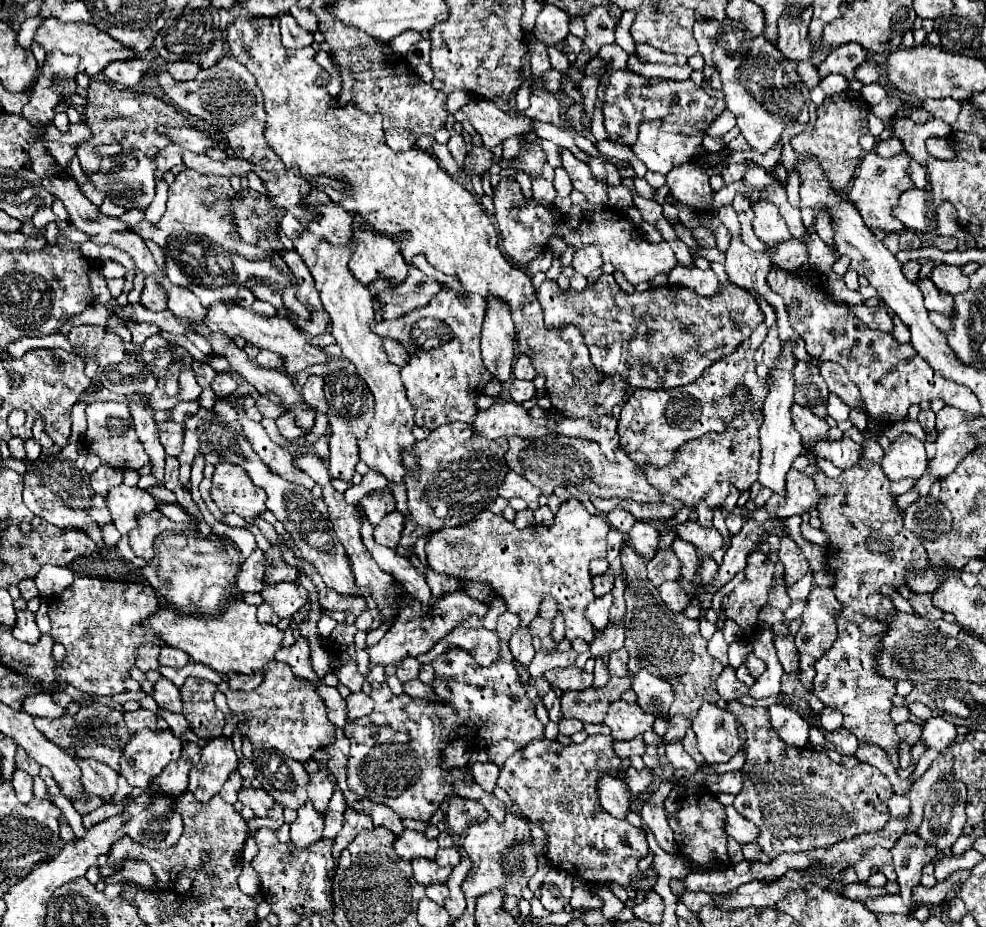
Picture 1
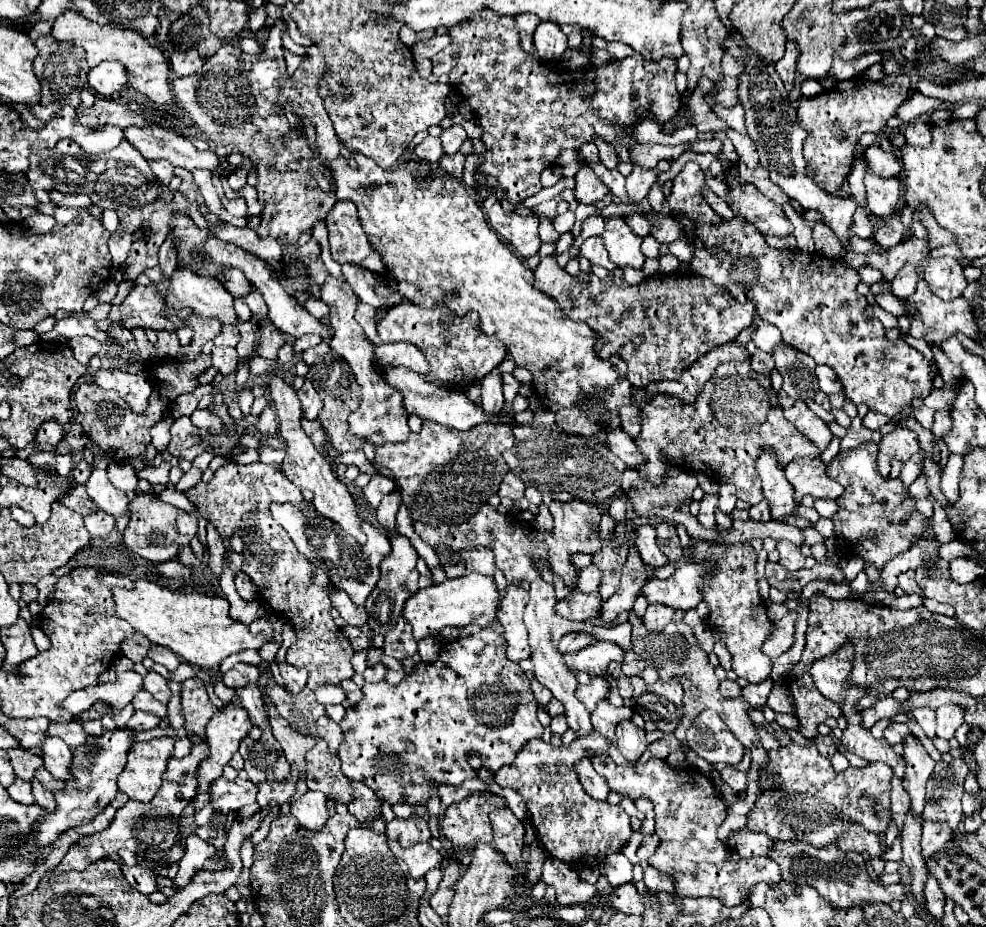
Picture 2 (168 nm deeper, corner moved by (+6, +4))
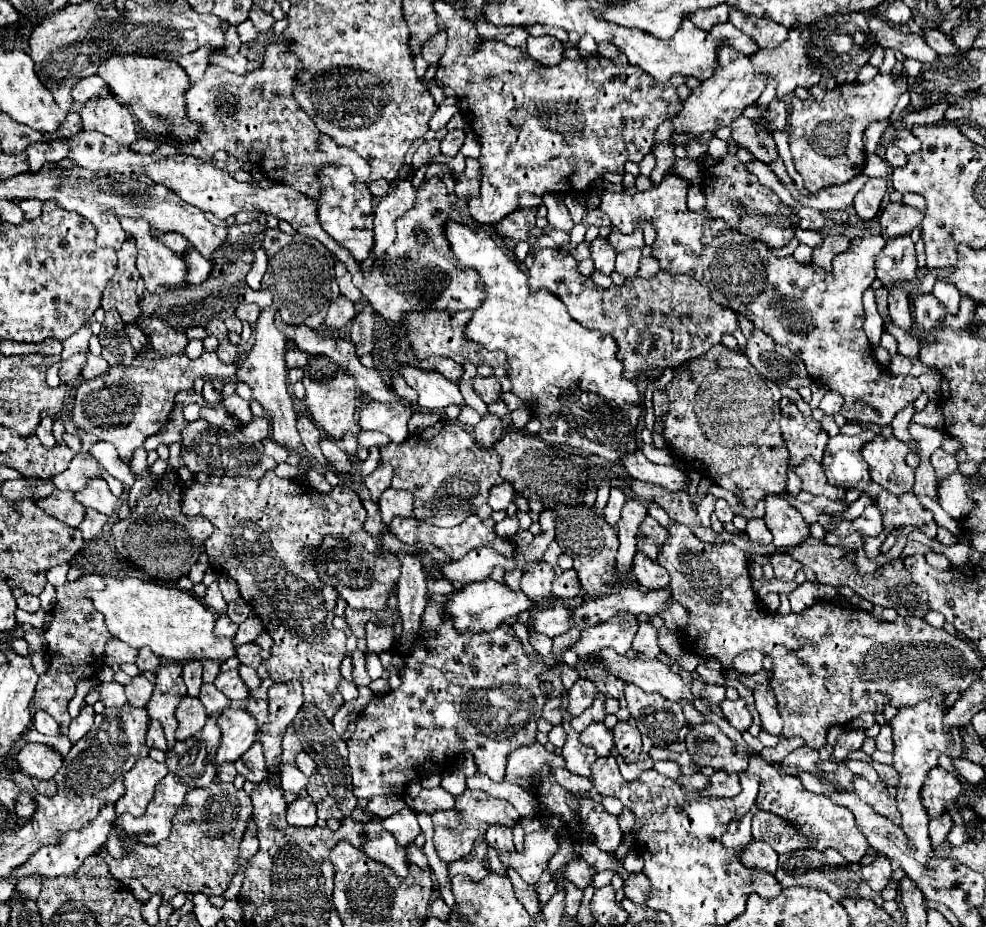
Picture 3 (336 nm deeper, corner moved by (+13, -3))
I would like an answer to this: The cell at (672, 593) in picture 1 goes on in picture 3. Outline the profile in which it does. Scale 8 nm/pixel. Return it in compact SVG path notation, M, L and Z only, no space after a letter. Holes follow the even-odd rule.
M648 622L640 624L634 644L632 644L632 650L636 652L636 658L640 658L640 660L654 660L660 654L658 632L652 624L648 624Z

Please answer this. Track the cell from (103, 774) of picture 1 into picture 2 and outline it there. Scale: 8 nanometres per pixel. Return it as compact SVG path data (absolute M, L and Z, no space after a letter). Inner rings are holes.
M47 737L43 743L43 755L45 757L45 767L49 769L49 773L53 773L53 777L69 781L69 777L73 777L71 773L71 765L73 765L73 753L67 747L67 743L63 743L57 737Z

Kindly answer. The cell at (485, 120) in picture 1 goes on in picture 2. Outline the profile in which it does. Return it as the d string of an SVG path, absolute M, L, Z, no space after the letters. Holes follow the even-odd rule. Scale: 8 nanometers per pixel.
M601 161L587 163L587 165L589 165L589 167L593 169L593 173L609 187L609 191L611 191L615 197L619 197L623 203L635 205L635 201L631 201L629 195L627 195L627 191L625 191L625 177L623 177L617 169L607 169Z

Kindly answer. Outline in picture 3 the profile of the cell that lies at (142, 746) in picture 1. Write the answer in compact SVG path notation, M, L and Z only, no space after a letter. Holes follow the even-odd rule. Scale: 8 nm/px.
M152 758L138 760L138 764L126 774L126 794L116 802L116 814L144 816L146 806L154 796L154 786L166 774L166 764L158 764Z

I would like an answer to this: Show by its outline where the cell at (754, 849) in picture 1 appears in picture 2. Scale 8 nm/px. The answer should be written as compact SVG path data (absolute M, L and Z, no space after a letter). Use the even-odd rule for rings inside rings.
M775 841L767 857L779 865L781 877L785 881L801 883L801 885L813 883L813 887L821 893L821 897L825 897L829 903L837 907L855 907L855 905L865 907L869 903L891 903L893 899L897 901L907 899L903 883L895 883L887 887L881 883L875 883L867 873L865 859L857 853L841 851L837 843L817 849L805 841Z

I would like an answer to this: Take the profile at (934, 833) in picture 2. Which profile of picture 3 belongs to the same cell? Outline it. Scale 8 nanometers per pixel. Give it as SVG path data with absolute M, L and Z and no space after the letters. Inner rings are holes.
M942 814L942 816L930 820L930 840L932 840L934 848L938 848L942 842L946 842L950 828L952 828L952 818L948 814Z

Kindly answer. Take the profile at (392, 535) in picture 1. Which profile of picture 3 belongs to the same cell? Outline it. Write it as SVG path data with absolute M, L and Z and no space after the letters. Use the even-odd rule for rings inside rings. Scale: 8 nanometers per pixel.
M388 488L382 492L382 496L378 498L378 506L382 512L382 522L390 524L390 520L394 516L410 516L412 514L412 504L414 504L414 496L408 490L396 490L396 488Z

